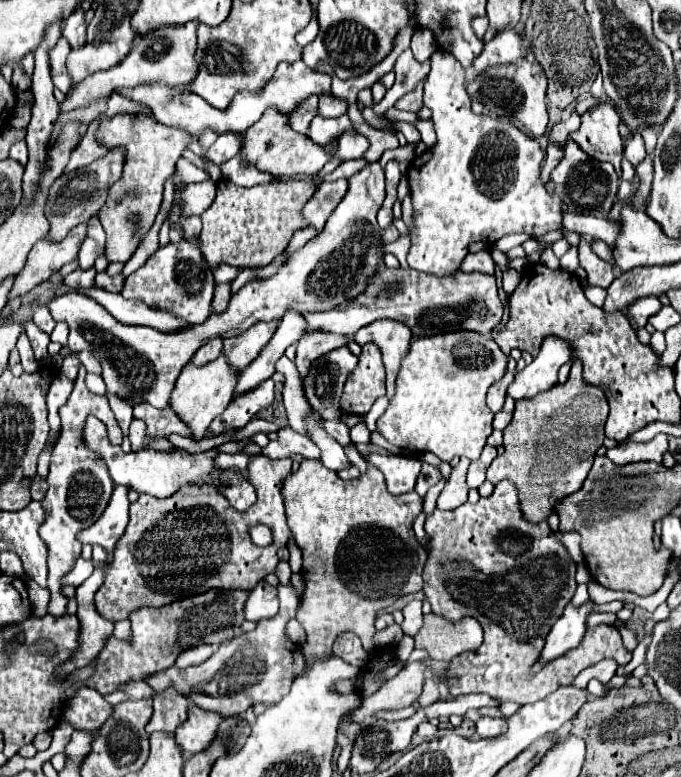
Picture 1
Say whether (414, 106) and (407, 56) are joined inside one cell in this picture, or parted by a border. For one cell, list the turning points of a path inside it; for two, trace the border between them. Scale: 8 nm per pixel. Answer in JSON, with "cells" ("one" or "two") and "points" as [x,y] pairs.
{"cells":"two","points":[[403,97],[405,96],[405,94],[414,92],[417,89],[417,86],[423,82]]}

